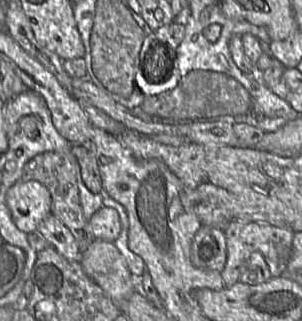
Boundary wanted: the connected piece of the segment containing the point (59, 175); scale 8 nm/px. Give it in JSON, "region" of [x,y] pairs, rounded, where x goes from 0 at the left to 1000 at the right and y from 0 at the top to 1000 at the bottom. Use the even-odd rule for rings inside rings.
{"region":[[[146,474],[113,486],[76,520],[66,561],[116,561],[142,573],[172,617],[172,667],[242,729],[262,779],[278,785],[315,748],[295,688],[268,645],[255,573],[255,505],[238,477]]]}

